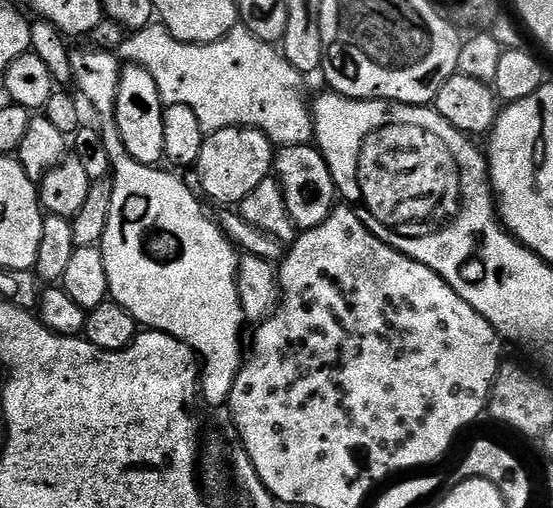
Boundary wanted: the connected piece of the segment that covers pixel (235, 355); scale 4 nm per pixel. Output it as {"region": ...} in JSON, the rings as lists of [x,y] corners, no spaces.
{"region":[[[88,48],[89,50],[74,49],[70,53],[71,72],[73,73],[72,81],[77,84],[78,88],[85,93],[87,101],[93,105],[95,113],[101,117],[100,125],[104,127],[101,130],[103,140],[109,143],[109,155],[111,156],[111,181],[113,191],[111,192],[111,216],[107,216],[107,232],[103,232],[103,240],[101,241],[101,255],[103,256],[103,268],[107,268],[107,284],[109,285],[109,298],[117,302],[127,312],[131,312],[131,316],[137,322],[138,327],[158,330],[164,334],[175,336],[175,340],[183,340],[183,344],[187,344],[191,349],[196,350],[198,359],[203,363],[203,381],[199,387],[200,393],[203,395],[203,402],[209,406],[224,407],[229,400],[229,393],[235,384],[237,374],[241,371],[241,363],[243,361],[243,346],[241,350],[241,329],[247,326],[245,320],[245,309],[241,303],[241,293],[237,287],[237,267],[239,265],[239,251],[229,237],[221,231],[221,227],[217,225],[214,215],[205,211],[206,203],[199,197],[198,191],[192,185],[188,186],[181,178],[176,178],[174,171],[169,168],[158,168],[157,166],[148,166],[147,164],[139,164],[127,152],[127,148],[123,148],[123,140],[117,134],[115,122],[115,111],[117,108],[117,93],[119,92],[119,76],[121,75],[122,63],[119,61],[116,53],[99,50],[96,48]]]}

